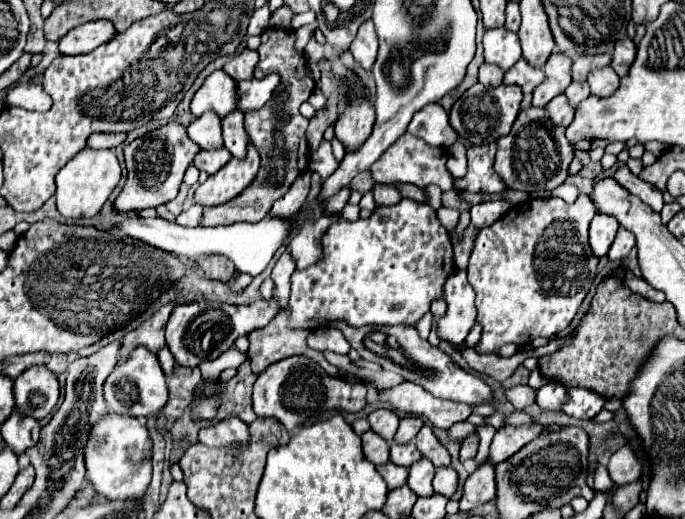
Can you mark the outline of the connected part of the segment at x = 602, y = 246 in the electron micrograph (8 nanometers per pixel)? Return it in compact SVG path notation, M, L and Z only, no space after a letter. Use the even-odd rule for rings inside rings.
M597 214L593 218L591 230L589 230L589 242L591 242L591 248L595 250L595 254L599 254L599 258L603 258L607 254L607 250L611 248L611 242L615 240L617 230L619 230L619 222L615 220L615 216Z

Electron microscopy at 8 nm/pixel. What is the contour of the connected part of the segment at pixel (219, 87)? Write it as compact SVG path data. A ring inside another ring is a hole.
M217 70L195 92L191 100L191 112L195 118L199 118L203 112L215 112L217 116L225 118L227 114L231 114L231 110L237 108L237 102L237 82L223 70Z

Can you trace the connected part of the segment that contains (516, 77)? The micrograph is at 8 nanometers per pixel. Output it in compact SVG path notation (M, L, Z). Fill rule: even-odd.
M519 60L511 70L505 72L503 84L517 84L523 88L523 92L533 92L545 78L545 72L541 68L535 68L527 64L527 60Z

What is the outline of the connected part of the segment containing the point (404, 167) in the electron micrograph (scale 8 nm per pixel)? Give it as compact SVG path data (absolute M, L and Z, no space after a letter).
M405 132L395 144L391 144L381 158L371 166L371 176L375 182L411 182L415 186L437 184L443 192L453 190L453 176L447 170L447 152L443 148L431 148L421 138Z

